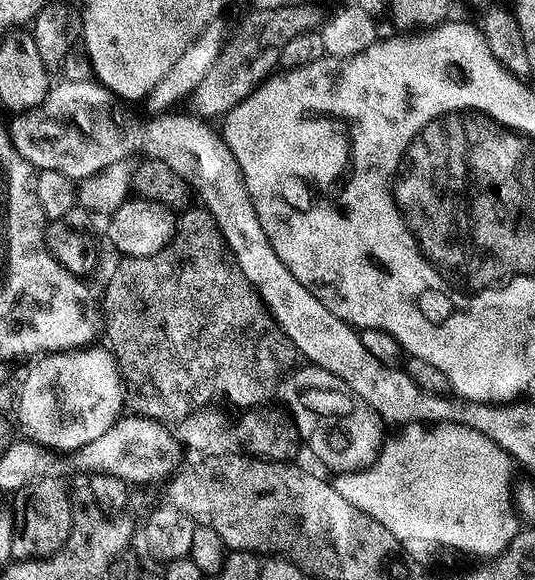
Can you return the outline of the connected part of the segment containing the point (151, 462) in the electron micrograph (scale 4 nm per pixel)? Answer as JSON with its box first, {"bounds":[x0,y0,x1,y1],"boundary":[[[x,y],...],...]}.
{"bounds":[72,416,183,484],"boundary":[[[122,416],[111,428],[107,428],[107,432],[103,432],[103,436],[99,436],[99,440],[91,440],[91,444],[76,451],[72,458],[84,472],[115,474],[127,483],[136,484],[163,481],[180,464],[181,454],[183,447],[166,423],[140,416]]]}

